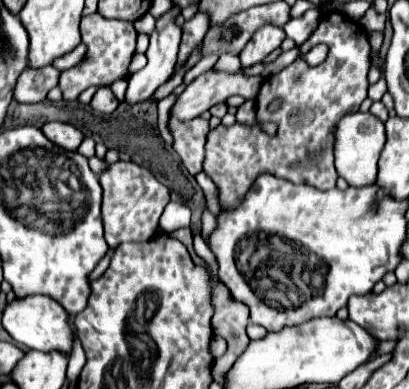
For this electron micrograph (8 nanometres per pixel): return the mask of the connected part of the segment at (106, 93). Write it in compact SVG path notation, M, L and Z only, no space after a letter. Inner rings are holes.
M106 86L106 88L98 88L98 92L94 94L94 98L92 98L92 102L90 102L90 106L94 108L94 110L98 110L98 112L104 112L104 114L112 114L116 108L118 108L118 100L116 100L116 96L112 94L112 90Z

